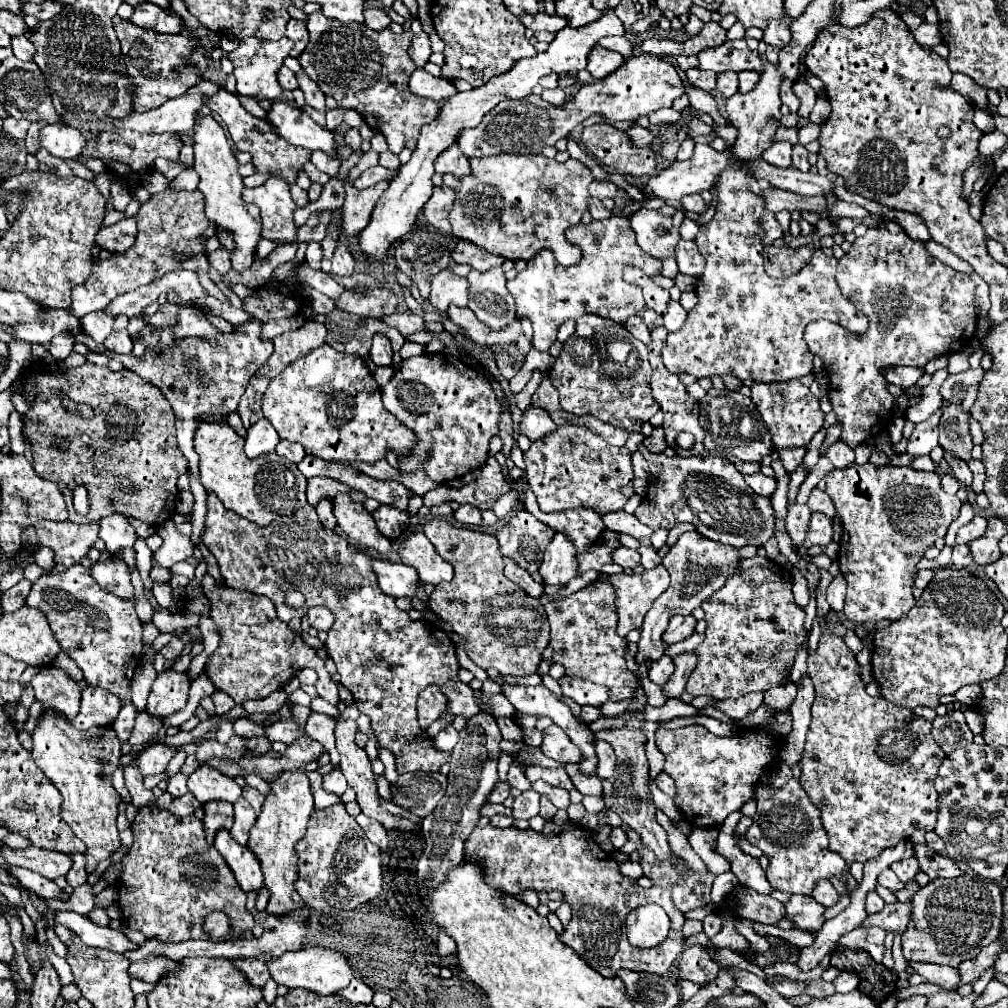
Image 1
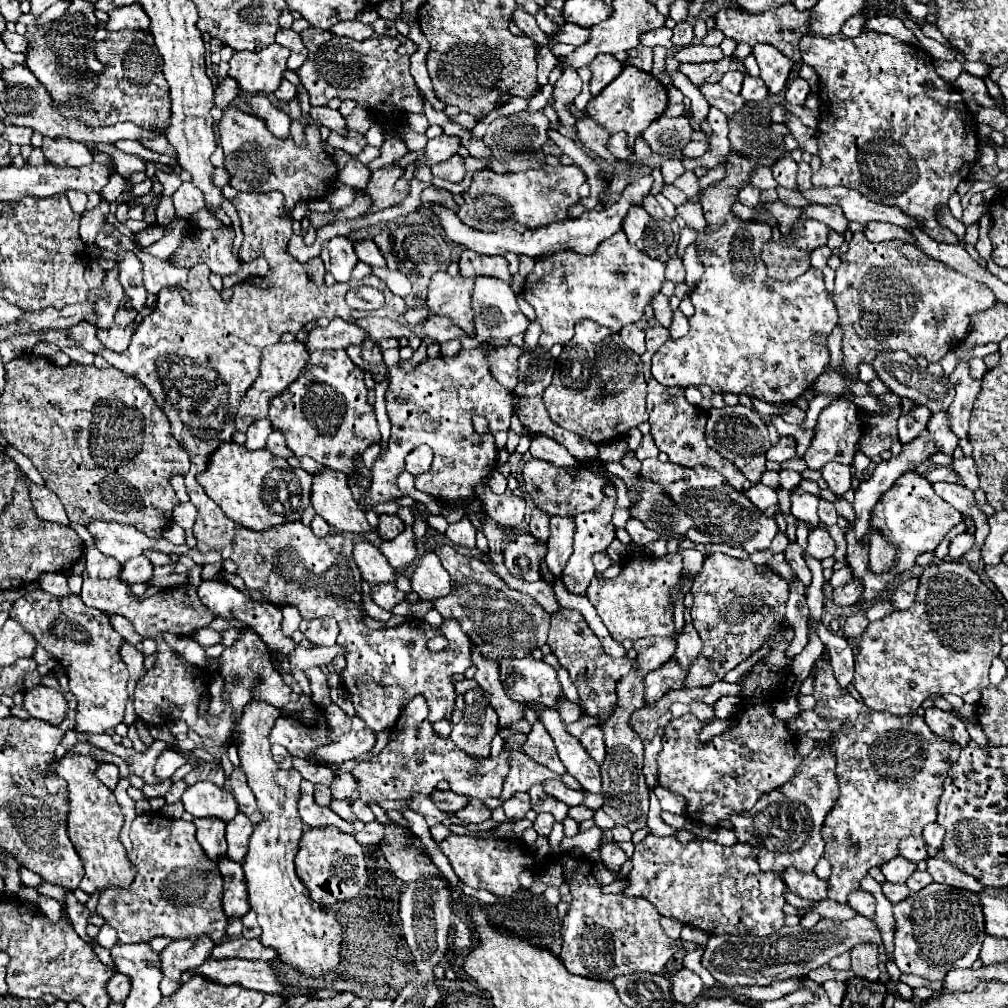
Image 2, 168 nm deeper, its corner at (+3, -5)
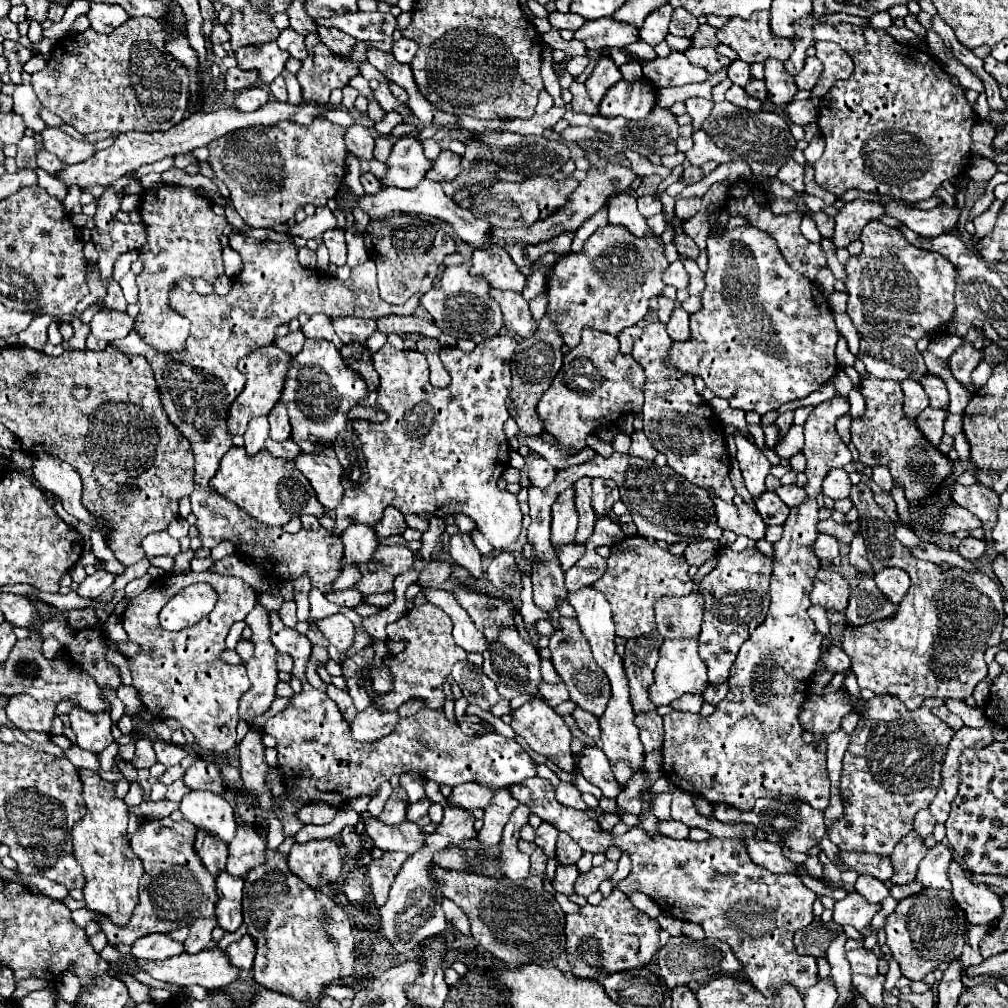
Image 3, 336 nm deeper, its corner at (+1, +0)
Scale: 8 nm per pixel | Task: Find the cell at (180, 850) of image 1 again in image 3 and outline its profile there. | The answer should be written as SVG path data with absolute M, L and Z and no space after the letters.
M170 817L142 821L138 831L130 837L132 851L144 865L140 879L140 901L126 925L112 923L110 917L98 915L98 923L112 945L130 945L142 935L174 931L192 925L200 917L214 919L216 913L216 879L202 865L200 855L194 849L196 827L188 821L172 821Z

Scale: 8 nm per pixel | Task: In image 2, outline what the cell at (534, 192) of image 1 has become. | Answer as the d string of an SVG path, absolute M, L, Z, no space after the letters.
M546 166L542 170L526 170L518 174L494 174L490 170L482 170L474 174L472 186L462 194L464 206L458 208L458 216L472 228L512 228L516 232L528 232L558 220L566 220L568 206L580 200L578 188L584 182L586 176L576 166Z

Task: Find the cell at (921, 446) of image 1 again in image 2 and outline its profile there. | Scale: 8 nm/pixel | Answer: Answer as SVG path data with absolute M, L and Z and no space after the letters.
M916 404L908 414L902 414L898 420L900 442L906 444L906 442L914 440L916 436L920 436L922 432L926 432L926 424L928 424L930 416L932 416L932 412L922 404Z

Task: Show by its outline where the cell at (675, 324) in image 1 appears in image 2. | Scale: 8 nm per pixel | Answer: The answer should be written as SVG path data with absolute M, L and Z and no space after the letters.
M676 310L672 326L670 326L670 338L676 340L676 338L682 338L686 334L688 334L688 318L680 310Z

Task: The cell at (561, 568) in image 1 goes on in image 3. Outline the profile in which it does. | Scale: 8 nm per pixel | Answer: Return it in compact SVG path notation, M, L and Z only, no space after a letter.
M566 489L558 495L552 505L552 545L562 549L564 545L574 543L578 529L578 513L572 503L572 489Z

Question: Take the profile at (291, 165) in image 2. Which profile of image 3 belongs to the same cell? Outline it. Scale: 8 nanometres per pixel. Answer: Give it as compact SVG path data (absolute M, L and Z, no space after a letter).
M316 117L310 125L280 121L278 125L272 125L272 127L234 131L214 139L208 145L210 149L208 161L216 177L230 189L230 199L234 203L234 209L240 213L244 223L250 227L274 227L292 219L296 209L304 207L306 203L320 207L320 205L326 205L328 199L338 195L346 173L344 171L346 145L342 135L344 135L344 127L334 123L334 137L332 137L326 117Z

